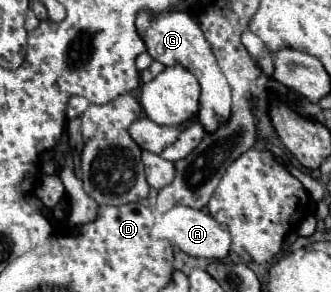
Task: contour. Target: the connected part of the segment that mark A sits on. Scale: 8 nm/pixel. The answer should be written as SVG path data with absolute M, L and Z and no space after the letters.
M176 205L170 211L166 211L164 215L160 215L150 231L150 237L156 239L166 239L170 241L174 247L178 247L180 251L184 251L186 255L192 257L206 257L206 259L224 259L230 251L230 233L226 231L226 227L222 227L214 217L210 217L208 213L200 211L200 209L192 209L192 207L184 207L184 205Z

